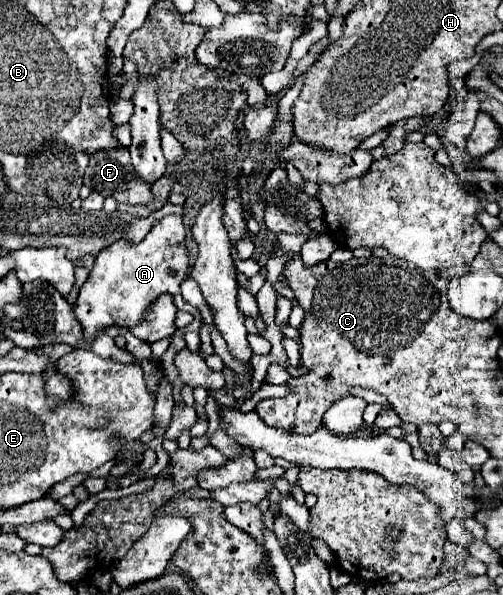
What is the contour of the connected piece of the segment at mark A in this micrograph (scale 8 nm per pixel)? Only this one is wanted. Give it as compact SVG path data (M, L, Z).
M167 215L163 221L157 221L139 245L117 241L103 249L95 257L93 269L81 285L73 308L75 317L83 325L85 339L95 339L107 327L131 329L139 325L153 301L163 293L179 293L179 283L187 277L187 269L189 257L185 249L185 225L179 215Z

